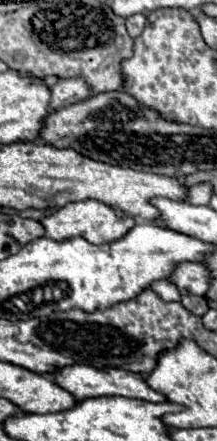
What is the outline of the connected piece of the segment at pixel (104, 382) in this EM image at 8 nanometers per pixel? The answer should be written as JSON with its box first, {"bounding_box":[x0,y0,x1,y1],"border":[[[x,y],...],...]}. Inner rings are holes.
{"bounding_box":[54,365,168,403],"border":[[[70,365],[54,373],[54,381],[70,391],[76,399],[90,399],[90,397],[130,397],[130,399],[142,399],[142,401],[152,401],[152,403],[162,403],[168,401],[166,395],[150,389],[146,379],[138,373],[130,373],[126,369],[94,369],[88,365]]]}

